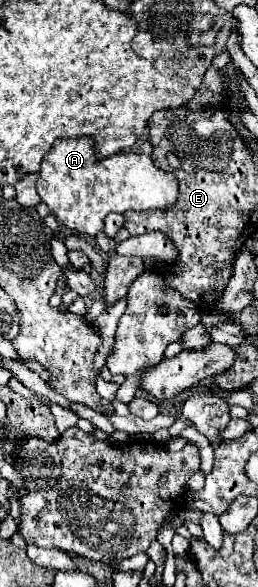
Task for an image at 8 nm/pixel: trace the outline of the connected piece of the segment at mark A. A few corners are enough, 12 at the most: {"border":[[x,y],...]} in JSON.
{"border":[[58,140],[36,188],[56,220],[96,236],[110,212],[166,208],[174,174],[150,156],[98,158]]}

